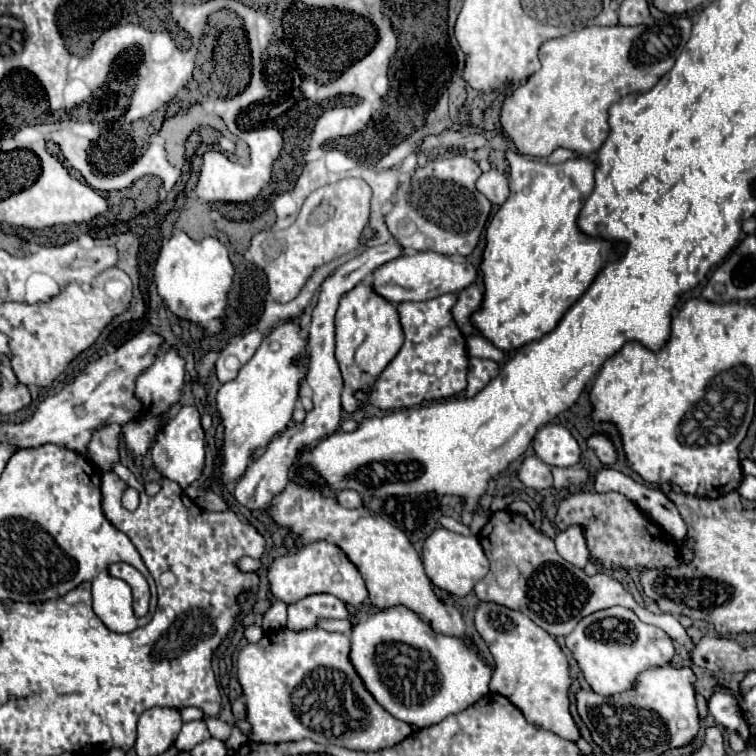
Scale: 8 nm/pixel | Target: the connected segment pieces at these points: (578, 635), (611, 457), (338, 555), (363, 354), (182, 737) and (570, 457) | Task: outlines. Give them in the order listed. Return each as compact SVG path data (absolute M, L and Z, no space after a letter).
M621 606L585 616L565 638L565 646L577 660L587 684L601 696L613 696L631 688L639 672L665 666L675 654L673 640L661 628L643 624L631 610Z
M591 436L591 438L587 440L587 444L589 444L589 448L593 448L593 450L597 452L601 464L609 466L609 464L615 462L615 458L617 458L617 456L615 456L615 448L613 448L611 440L607 440L605 436Z
M317 540L293 554L273 560L269 568L269 582L271 582L273 596L285 604L293 604L309 594L327 592L341 598L345 604L357 606L369 596L365 580L363 576L359 576L359 570L355 568L355 564L347 560L345 552L337 544L331 544L327 540Z
M369 284L355 286L339 302L339 310L335 316L335 336L335 358L339 360L339 368L343 374L341 404L343 410L351 414L365 404L355 394L369 392L373 388L375 380L379 378L379 372L383 372L383 368L395 358L403 344L403 332L395 304L377 296Z
M193 720L193 722L187 722L183 724L181 732L179 732L179 738L175 740L175 748L179 752L183 750L193 750L193 746L197 746L199 742L203 742L205 738L209 738L209 732L207 732L207 726L203 720Z
M545 424L533 438L535 454L549 466L575 466L581 450L571 432L561 424Z

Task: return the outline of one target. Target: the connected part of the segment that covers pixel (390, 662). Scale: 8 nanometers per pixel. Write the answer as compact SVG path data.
M393 606L389 610L377 610L365 620L357 620L349 632L351 636L351 664L365 688L391 716L419 728L435 726L451 714L463 712L479 698L489 692L491 668L481 660L475 646L465 646L459 638L441 636L431 630L431 626L421 620L415 612L405 606Z

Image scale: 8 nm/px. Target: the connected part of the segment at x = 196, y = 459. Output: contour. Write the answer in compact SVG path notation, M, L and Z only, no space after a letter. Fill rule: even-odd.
M181 406L179 412L159 430L157 442L151 448L151 456L155 468L161 476L177 482L181 488L191 486L195 480L201 478L205 466L205 434L199 422L197 406Z

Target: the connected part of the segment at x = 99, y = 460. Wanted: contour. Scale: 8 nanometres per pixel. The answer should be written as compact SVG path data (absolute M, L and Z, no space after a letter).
M107 424L93 432L93 438L89 442L89 454L95 464L99 464L101 470L111 470L111 464L119 460L119 424Z

